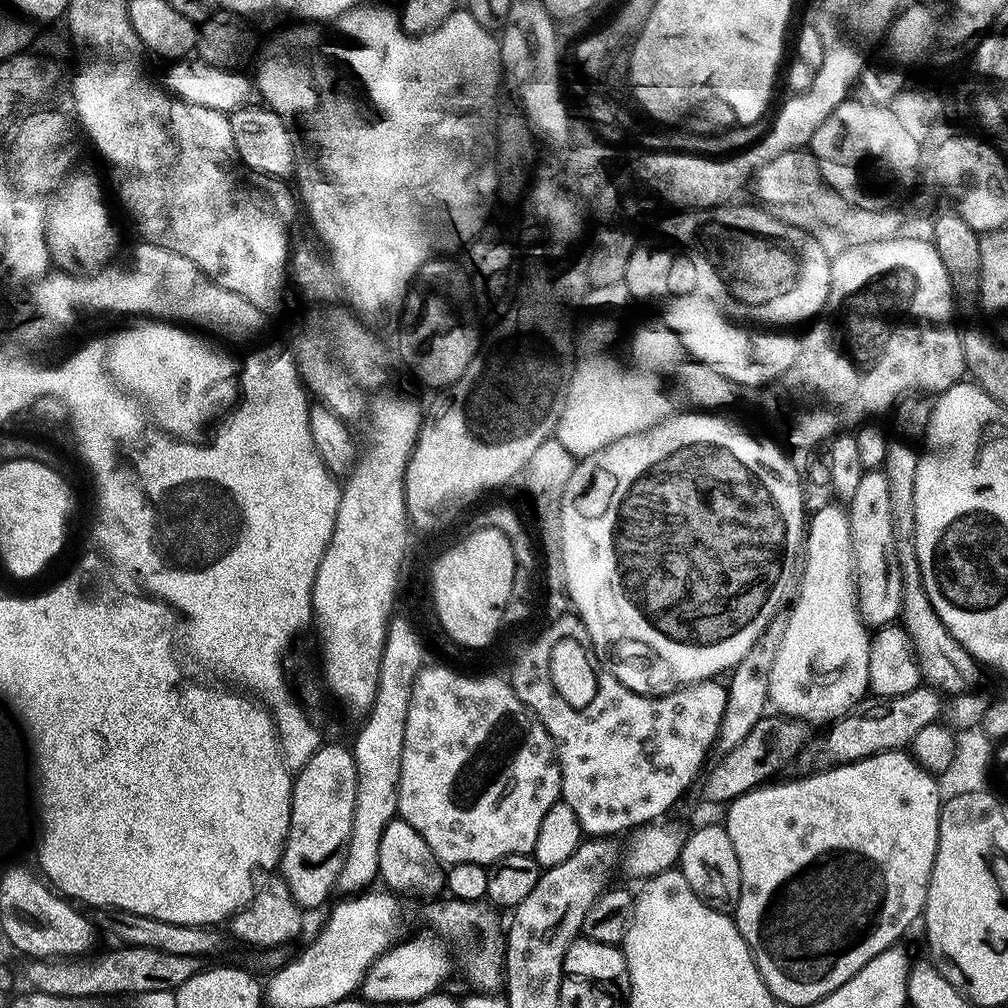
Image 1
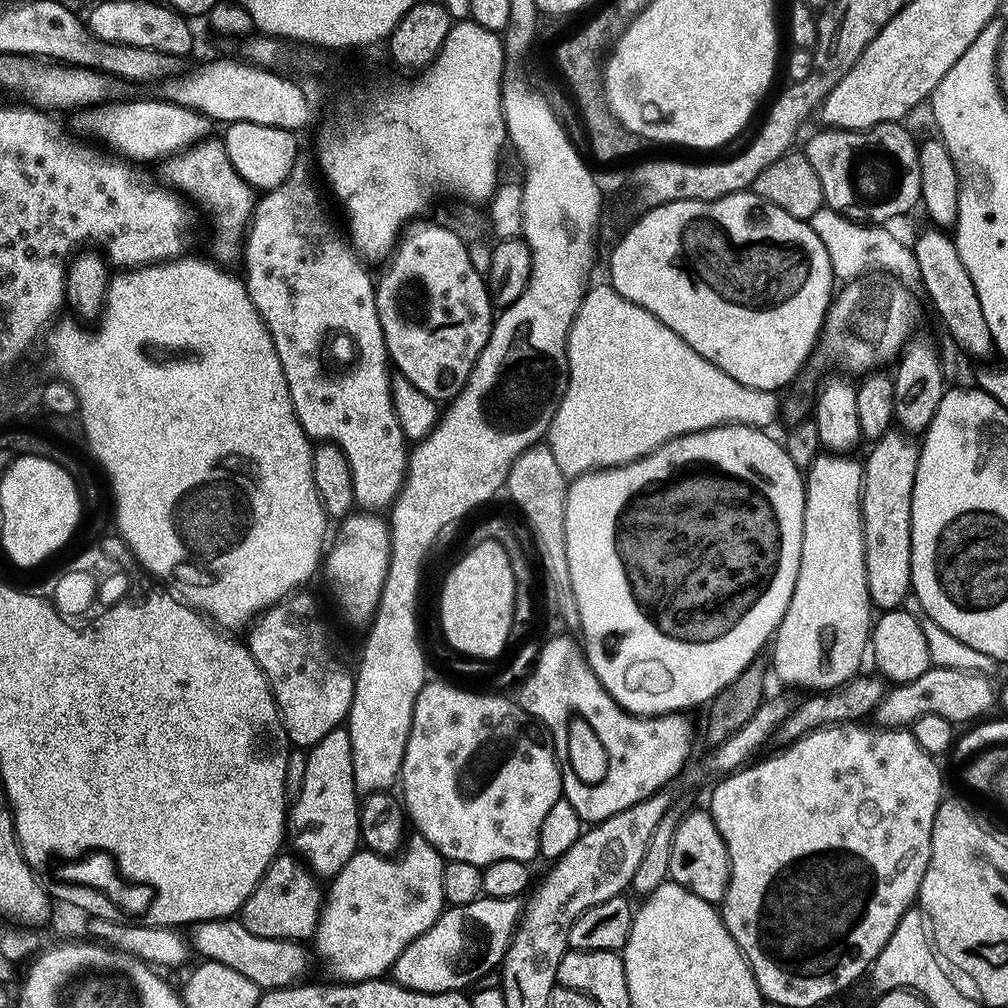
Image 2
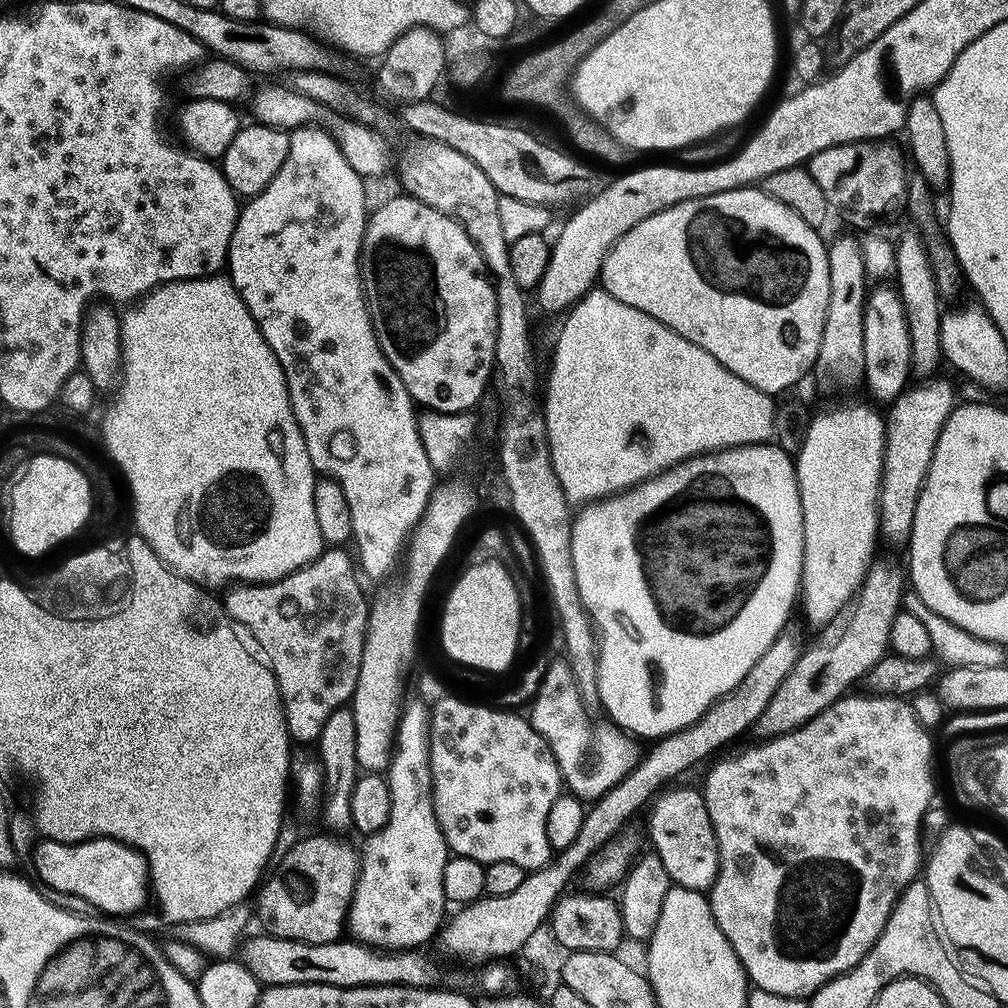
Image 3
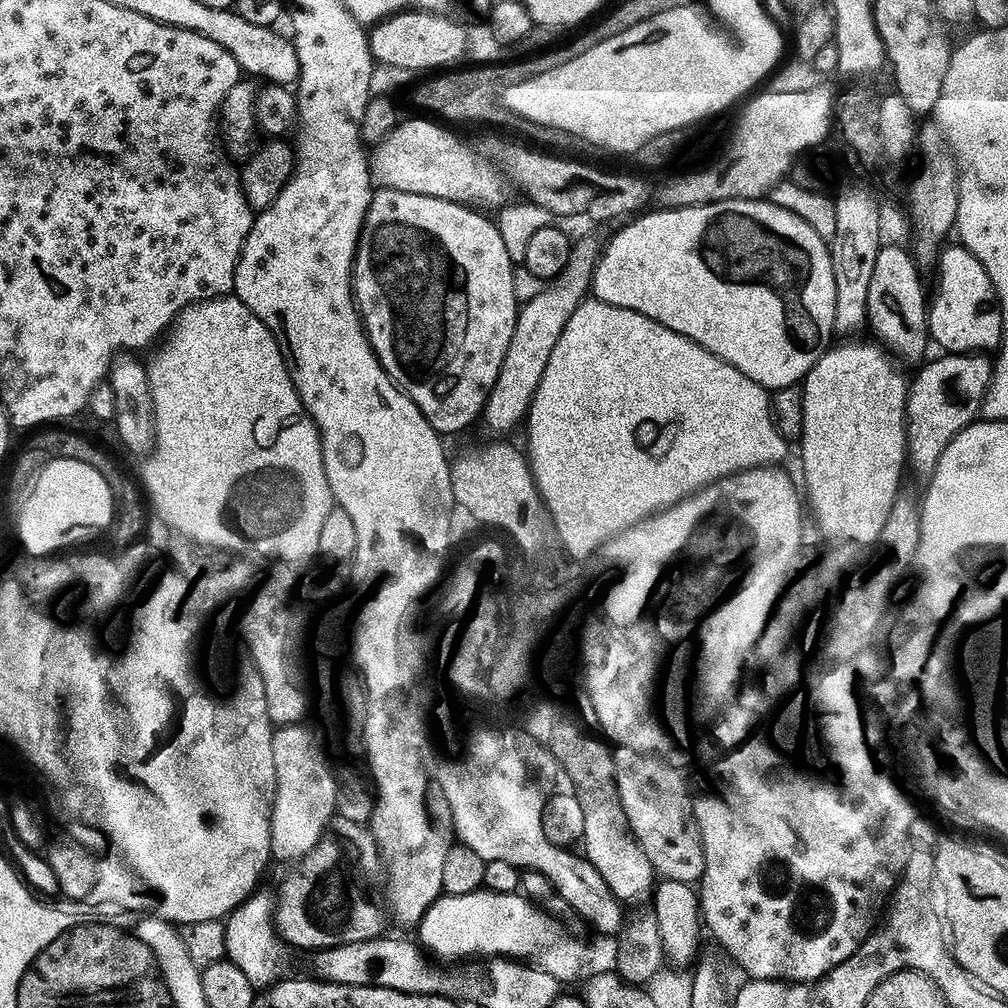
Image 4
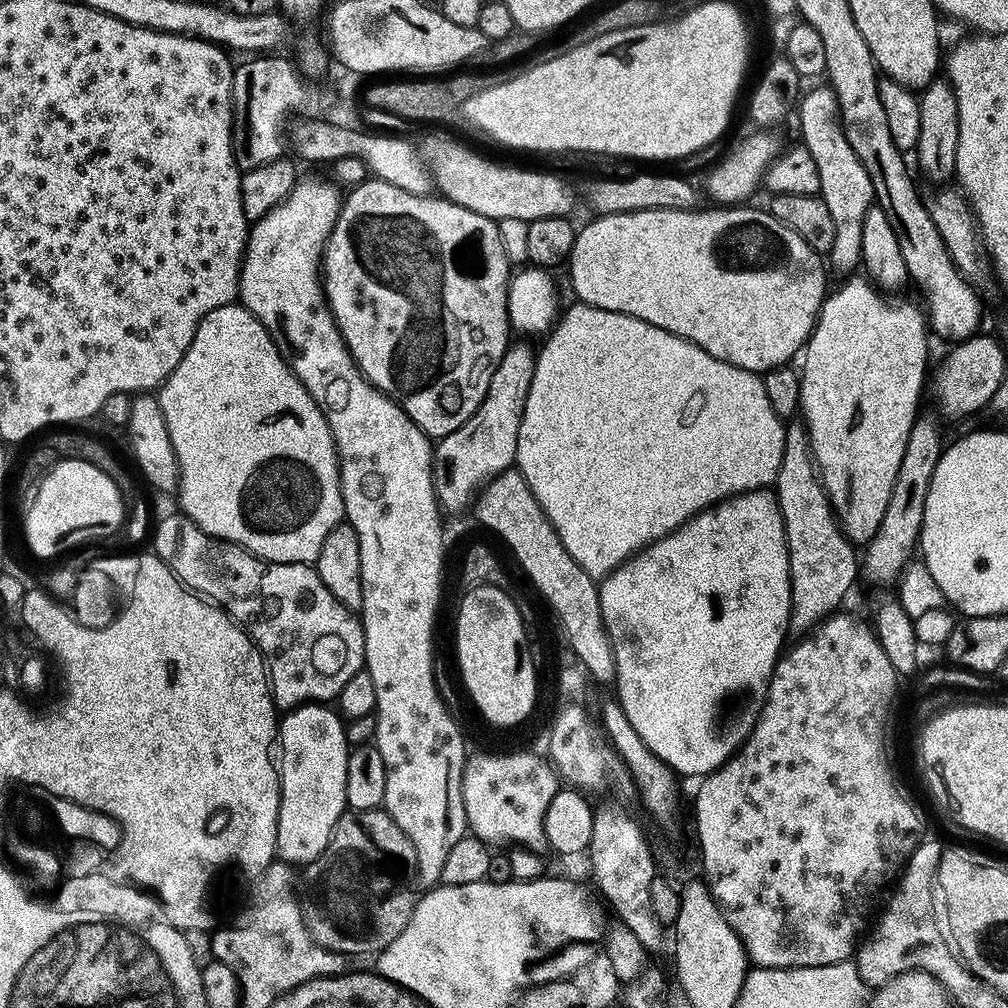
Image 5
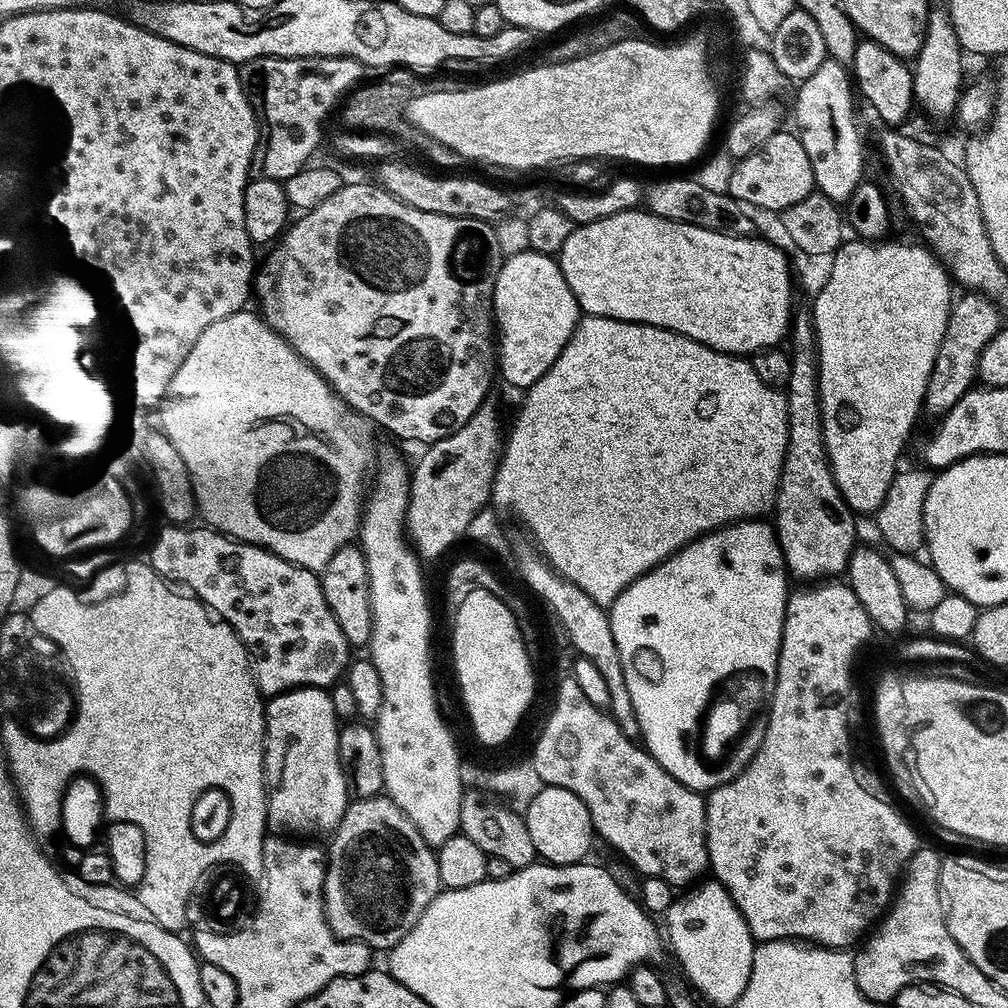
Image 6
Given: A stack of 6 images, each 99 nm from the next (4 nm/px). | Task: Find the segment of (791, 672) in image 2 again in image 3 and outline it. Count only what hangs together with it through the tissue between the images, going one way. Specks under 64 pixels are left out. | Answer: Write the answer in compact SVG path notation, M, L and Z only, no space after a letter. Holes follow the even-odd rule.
M840 404L813 415L808 421L800 451L794 456L804 523L804 572L800 575L802 608L804 604L809 622L815 626L828 624L851 604L874 560L872 551L878 541L885 417L868 404Z

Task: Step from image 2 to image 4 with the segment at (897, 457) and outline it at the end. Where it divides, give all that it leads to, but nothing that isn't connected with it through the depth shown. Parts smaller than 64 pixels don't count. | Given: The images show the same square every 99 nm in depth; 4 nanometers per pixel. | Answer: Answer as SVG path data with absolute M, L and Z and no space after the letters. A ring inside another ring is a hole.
M949 352L925 361L908 384L904 403L906 468L916 476L931 477L944 447L977 419L982 393L992 381L993 361L984 354Z

